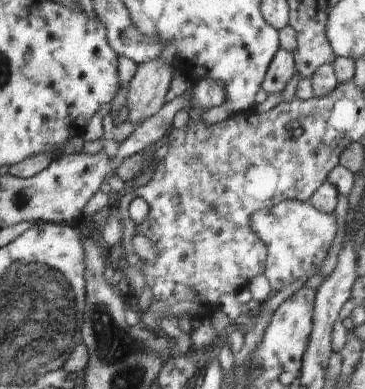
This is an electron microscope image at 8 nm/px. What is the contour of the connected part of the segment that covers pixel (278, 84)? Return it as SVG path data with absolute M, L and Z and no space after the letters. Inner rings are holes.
M280 48L266 71L261 88L268 95L281 93L295 74L297 70L293 54Z

